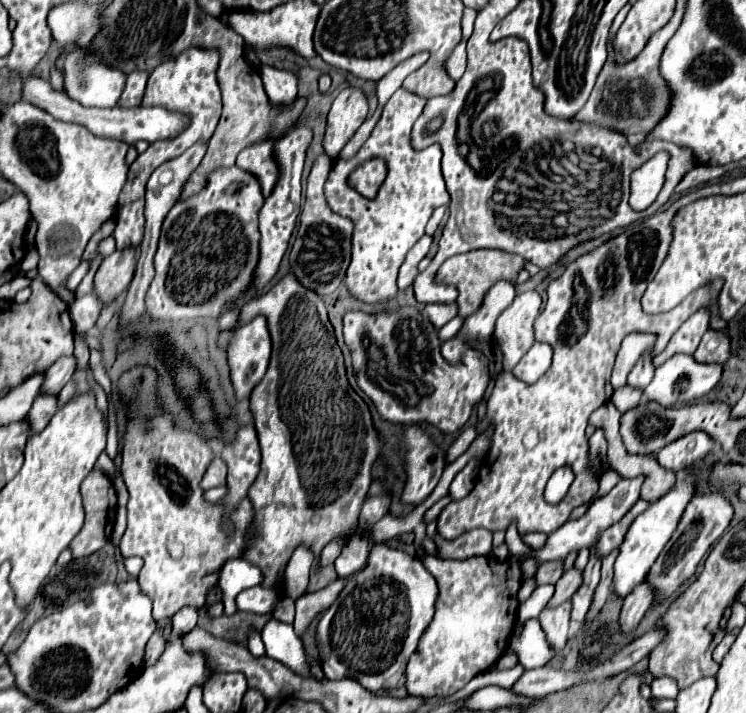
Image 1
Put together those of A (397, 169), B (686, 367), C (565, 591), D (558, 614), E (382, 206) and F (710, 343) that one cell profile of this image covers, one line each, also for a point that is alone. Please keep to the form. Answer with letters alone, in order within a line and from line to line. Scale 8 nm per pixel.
A E
B
C
D
F

